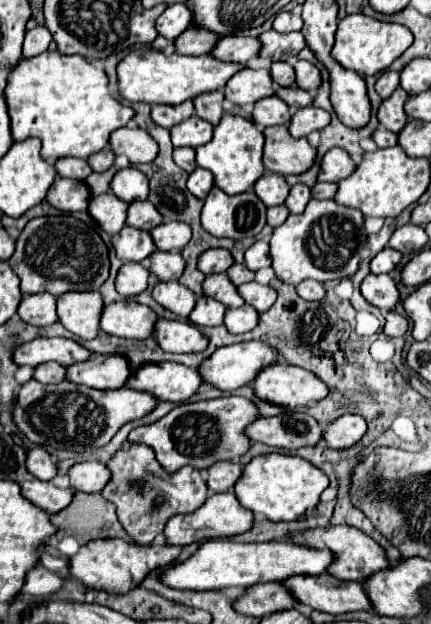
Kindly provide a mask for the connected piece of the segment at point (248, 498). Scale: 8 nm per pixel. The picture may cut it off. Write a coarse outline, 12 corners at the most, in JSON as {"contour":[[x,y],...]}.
{"contour":[[266,453],[242,467],[236,499],[270,521],[306,517],[328,487],[310,461]]}

